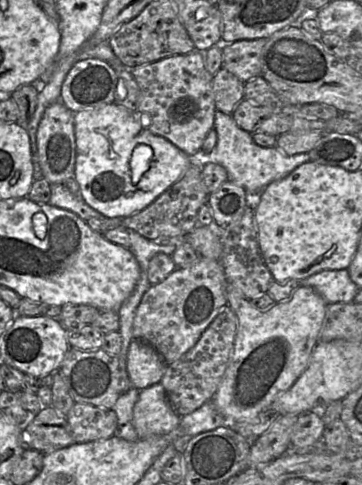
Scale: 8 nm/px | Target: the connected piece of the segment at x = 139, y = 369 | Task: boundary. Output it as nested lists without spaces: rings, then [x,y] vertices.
[[[133,340],[127,353],[127,373],[131,385],[143,390],[161,382],[166,363],[160,354],[149,344]]]

